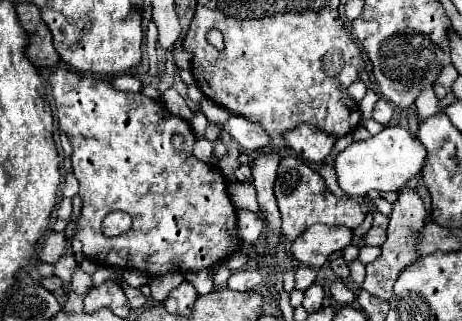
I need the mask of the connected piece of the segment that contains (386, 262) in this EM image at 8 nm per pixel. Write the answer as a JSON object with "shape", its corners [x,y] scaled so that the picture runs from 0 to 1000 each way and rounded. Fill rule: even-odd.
{"shape":[[[877,573],[859,592],[859,623],[851,629],[851,667],[842,679],[842,710],[838,710],[838,748],[825,766],[825,798],[816,810],[807,810],[803,822],[794,822],[794,860],[790,879],[781,885],[786,903],[794,903],[799,916],[816,922],[829,941],[842,941],[851,922],[851,885],[864,866],[864,854],[872,847],[872,835],[898,822],[907,810],[903,798],[903,723],[911,723],[911,710],[920,710],[929,654],[916,629],[916,617],[907,611],[907,598]]]}

